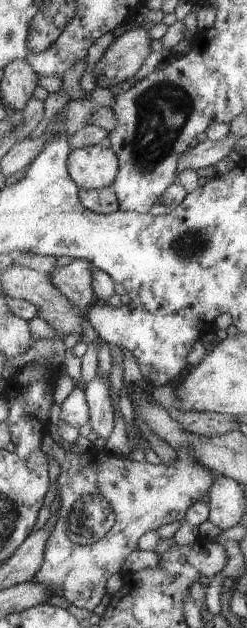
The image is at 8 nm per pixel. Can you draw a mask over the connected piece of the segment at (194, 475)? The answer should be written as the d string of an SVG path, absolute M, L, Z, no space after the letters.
M48 433L42 448L51 460L60 464L58 497L61 510L46 543L45 562L32 582L51 588L53 595L63 596L69 604L89 612L107 593L106 582L121 572L126 560L138 550L138 540L172 521L183 521L186 512L208 495L215 473L199 464L189 450L181 450L175 464L153 465L130 456L115 458L108 450L91 450L83 454L61 448Z

